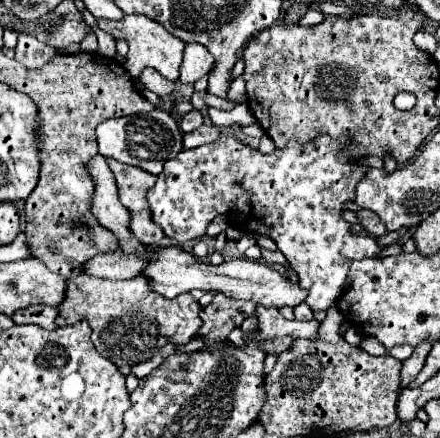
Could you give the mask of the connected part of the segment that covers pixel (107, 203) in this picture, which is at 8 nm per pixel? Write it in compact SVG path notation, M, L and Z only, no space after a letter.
M97 154L89 164L89 174L95 178L95 200L93 200L93 214L99 222L109 228L119 240L131 240L135 234L131 232L131 212L125 210L119 202L115 178L101 154Z

